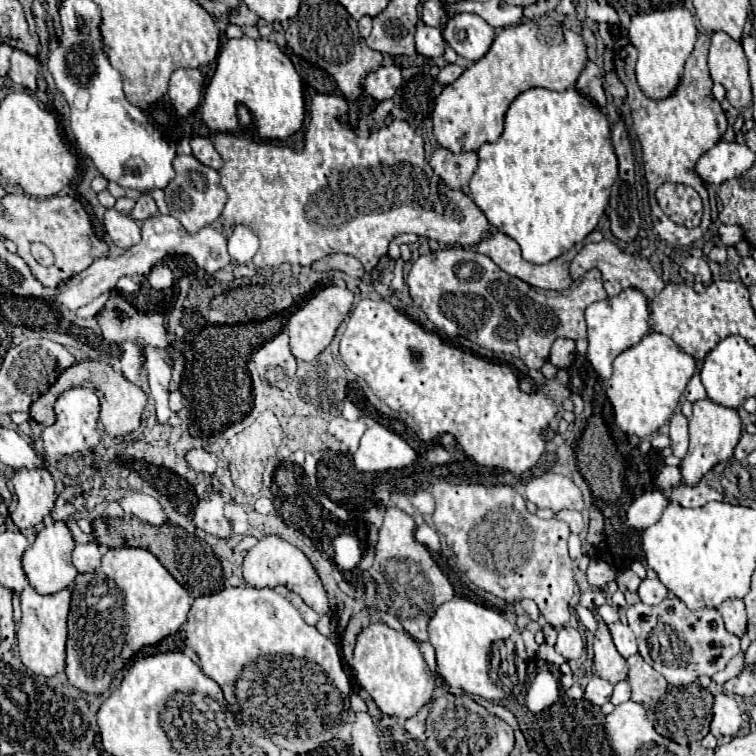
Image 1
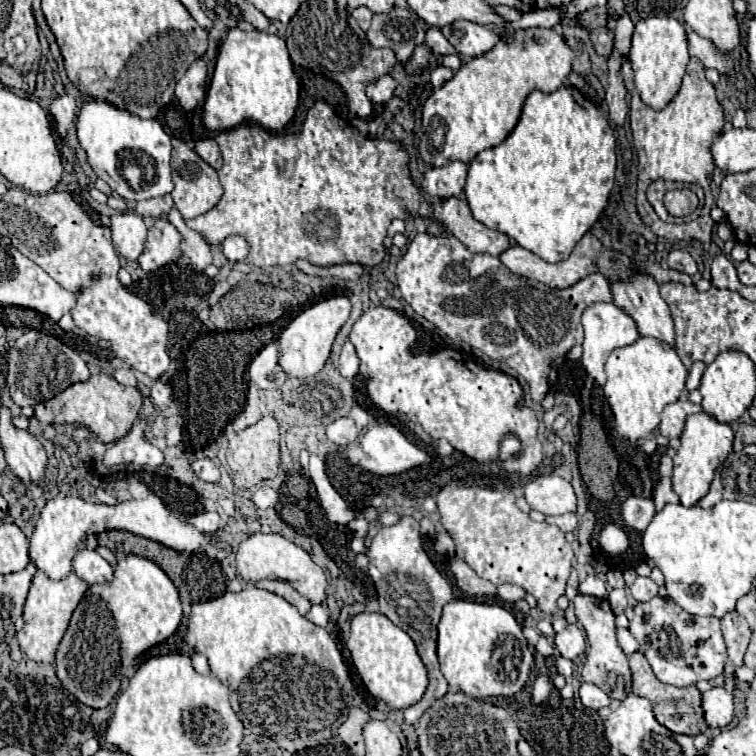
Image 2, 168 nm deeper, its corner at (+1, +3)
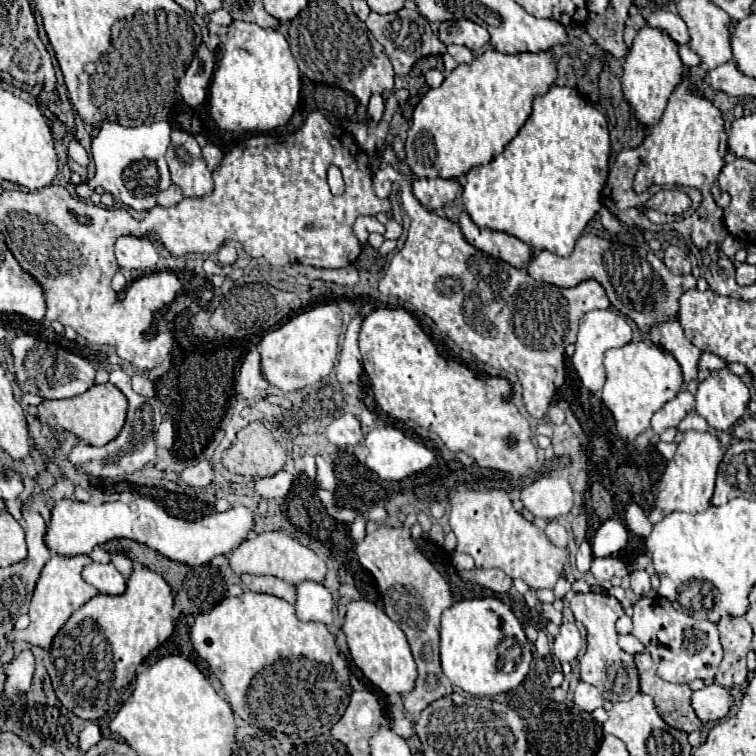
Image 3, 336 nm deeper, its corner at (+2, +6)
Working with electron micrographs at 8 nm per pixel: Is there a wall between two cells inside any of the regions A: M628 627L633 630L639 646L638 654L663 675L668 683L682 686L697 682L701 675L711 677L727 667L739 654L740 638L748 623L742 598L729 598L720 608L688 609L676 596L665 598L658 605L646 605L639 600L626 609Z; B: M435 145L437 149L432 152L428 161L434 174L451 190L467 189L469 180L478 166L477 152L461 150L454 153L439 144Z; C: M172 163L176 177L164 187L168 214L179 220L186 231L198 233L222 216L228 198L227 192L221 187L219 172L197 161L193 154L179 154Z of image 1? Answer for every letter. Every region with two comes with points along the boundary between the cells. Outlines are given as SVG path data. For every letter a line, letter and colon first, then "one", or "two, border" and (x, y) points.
A: two, border (719, 609), (724, 626), (731, 633), (740, 637)
B: one
C: one

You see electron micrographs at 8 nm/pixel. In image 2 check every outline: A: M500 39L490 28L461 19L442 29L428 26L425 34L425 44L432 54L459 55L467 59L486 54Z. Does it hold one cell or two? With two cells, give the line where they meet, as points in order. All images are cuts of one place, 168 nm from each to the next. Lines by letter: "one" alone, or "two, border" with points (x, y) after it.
A: two, border (441, 29), (441, 33), (457, 54)

